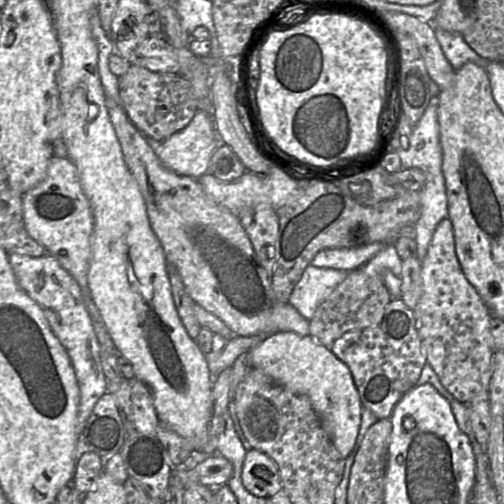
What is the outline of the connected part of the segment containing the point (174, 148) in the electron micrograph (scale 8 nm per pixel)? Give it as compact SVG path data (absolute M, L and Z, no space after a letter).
M198 109L190 123L182 130L173 133L165 140L146 138L146 142L161 163L169 170L193 178L199 178L209 170L212 154L221 143L216 131L211 111Z

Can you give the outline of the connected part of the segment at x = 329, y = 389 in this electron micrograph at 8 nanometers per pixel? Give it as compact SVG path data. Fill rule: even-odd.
M278 332L266 337L249 352L252 368L259 369L273 382L287 391L306 397L320 418L322 427L332 443L345 459L353 450L361 423L362 402L348 366L339 360L330 349L310 335L301 336L295 332Z

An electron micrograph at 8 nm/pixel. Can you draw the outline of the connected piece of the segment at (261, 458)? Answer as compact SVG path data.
M249 449L242 466L241 480L248 492L257 497L273 497L282 489L276 462L257 449Z

